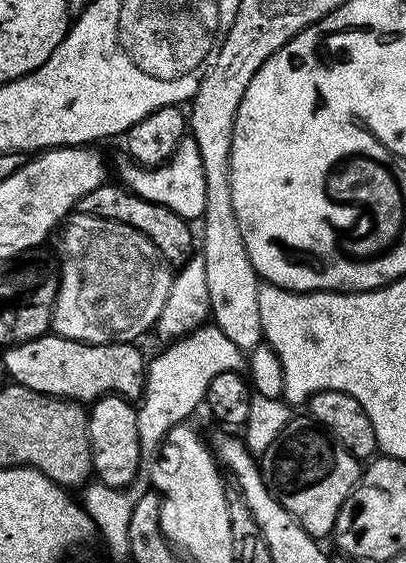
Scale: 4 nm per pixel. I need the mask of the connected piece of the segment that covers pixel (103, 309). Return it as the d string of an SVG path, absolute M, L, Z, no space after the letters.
M71 213L69 217L61 223L60 229L57 231L58 238L58 258L56 263L58 272L58 291L56 292L56 300L54 301L54 311L50 317L50 325L53 333L59 334L62 338L72 341L80 341L84 343L106 343L106 342L128 342L137 343L138 337L145 330L153 331L158 325L158 317L160 312L164 312L164 304L168 300L168 292L174 283L174 274L171 267L163 262L162 255L158 249L148 241L140 232L136 232L136 228L132 228L128 224L120 224L116 220L104 220L95 214L79 214Z

